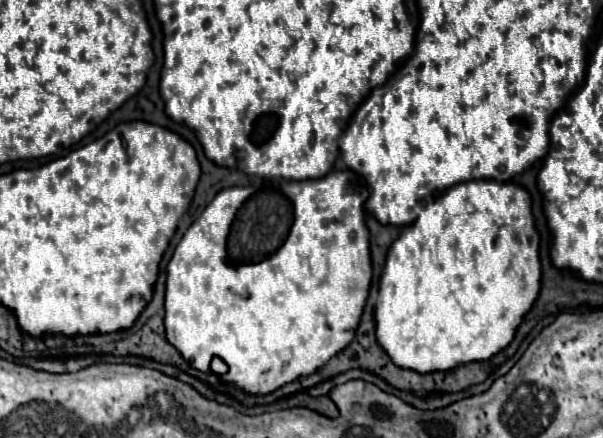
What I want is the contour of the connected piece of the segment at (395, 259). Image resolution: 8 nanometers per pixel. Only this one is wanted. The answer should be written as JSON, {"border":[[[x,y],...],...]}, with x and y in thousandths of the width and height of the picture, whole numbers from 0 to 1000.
{"border":[[[803,409],[750,422],[730,450],[706,463],[706,473],[700,477],[693,500],[683,514],[670,518],[667,537],[650,555],[650,564],[643,573],[637,623],[630,637],[627,683],[620,696],[627,783],[633,788],[633,797],[647,811],[647,820],[660,838],[687,842],[697,852],[743,847],[743,842],[753,842],[753,838],[779,829],[779,824],[813,820],[816,811],[823,811],[829,797],[836,797],[849,779],[856,747],[866,737],[866,724],[877,712],[892,678],[896,623],[899,623],[892,564],[896,564],[896,537],[886,514],[886,491],[882,491],[882,473],[879,473],[879,441],[869,427],[862,427],[856,418],[826,418],[826,413],[803,413]]]}

